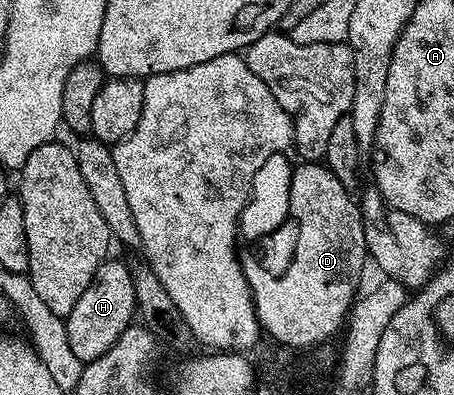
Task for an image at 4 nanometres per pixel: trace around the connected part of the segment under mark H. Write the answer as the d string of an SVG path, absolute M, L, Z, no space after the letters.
M105 260L97 268L89 288L81 292L81 300L77 300L73 312L69 312L65 320L73 356L77 356L77 360L84 364L97 360L97 356L105 356L105 352L113 348L121 332L125 332L125 328L132 325L137 314L131 267L126 261L124 263L111 261Z

